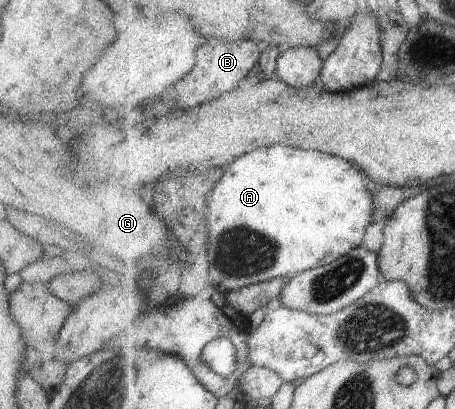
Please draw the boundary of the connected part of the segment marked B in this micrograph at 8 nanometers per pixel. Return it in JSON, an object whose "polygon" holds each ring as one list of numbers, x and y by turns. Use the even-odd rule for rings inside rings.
{"polygon":[[210,38,204,46,198,47,196,68,182,82,178,82,176,86,178,100,174,101,174,108,176,110,189,109,191,106,207,103,220,98,223,94,230,93,240,84,240,80,256,66,256,62,259,62,262,50,263,45,254,39,231,41,230,39]]}

